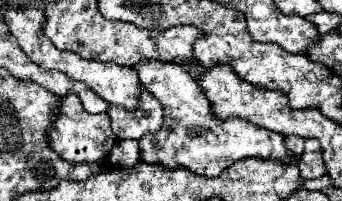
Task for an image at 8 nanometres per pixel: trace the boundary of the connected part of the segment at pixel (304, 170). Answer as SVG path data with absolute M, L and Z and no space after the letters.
M316 138L306 140L306 150L302 154L298 168L300 168L302 178L320 178L326 174L322 152L320 152L320 142Z

